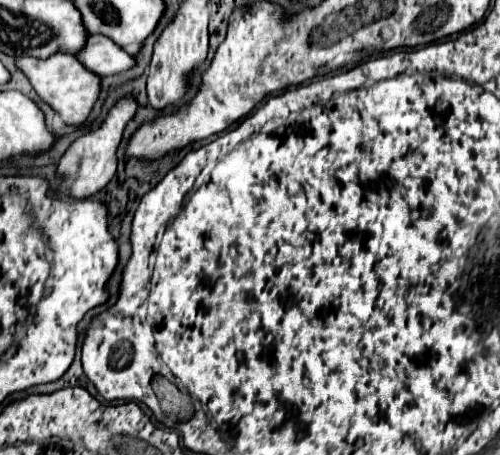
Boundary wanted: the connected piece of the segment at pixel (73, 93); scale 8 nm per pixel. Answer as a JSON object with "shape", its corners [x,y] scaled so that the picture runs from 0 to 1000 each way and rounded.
{"shape":[[[108,116],[96,130],[36,125],[32,143],[52,160],[52,169],[60,174],[64,191],[72,196],[72,204],[120,248],[120,257],[128,262],[132,275],[160,279],[160,275],[172,270],[172,262],[180,257],[180,248],[188,240],[188,226],[200,213],[204,174],[192,160],[168,152],[168,143],[160,143],[152,121]]]}

